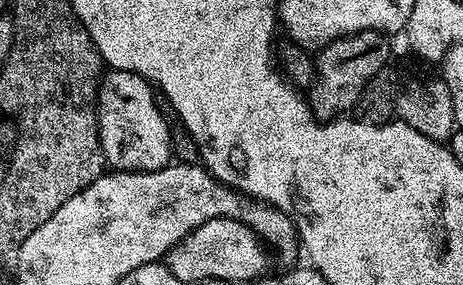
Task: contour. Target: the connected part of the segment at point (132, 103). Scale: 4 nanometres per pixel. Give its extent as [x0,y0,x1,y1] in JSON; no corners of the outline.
[97,70,173,172]

